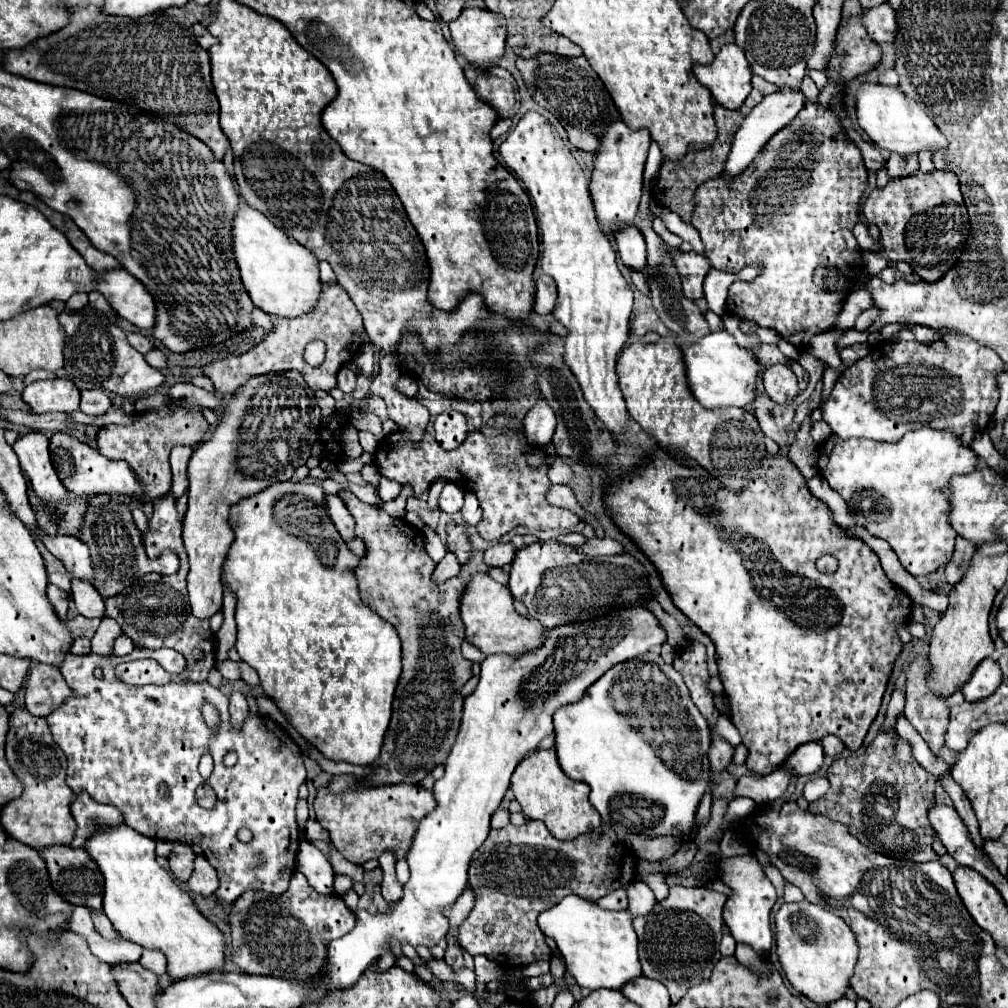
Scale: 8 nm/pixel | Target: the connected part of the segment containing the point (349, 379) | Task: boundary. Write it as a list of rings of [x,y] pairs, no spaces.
[[[342,368],[342,370],[338,372],[338,388],[340,388],[342,392],[346,392],[346,394],[356,388],[356,374],[354,374],[350,368]]]

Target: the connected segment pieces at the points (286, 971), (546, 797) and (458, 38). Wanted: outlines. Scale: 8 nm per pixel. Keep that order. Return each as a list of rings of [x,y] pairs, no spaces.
[[[294,872],[290,880],[290,888],[286,894],[272,896],[264,892],[244,892],[232,906],[230,928],[232,928],[232,960],[246,974],[272,974],[274,978],[312,978],[314,970],[324,966],[324,954],[328,942],[348,934],[356,920],[354,912],[344,904],[338,894],[318,894],[304,874]]]
[[[554,748],[538,750],[536,754],[530,754],[516,768],[510,790],[514,792],[516,800],[520,802],[522,812],[530,820],[542,820],[558,840],[574,840],[580,834],[600,828],[600,824],[602,824],[600,814],[588,800],[590,786],[584,782],[576,782],[562,772],[562,768],[558,766]]]
[[[464,8],[460,12],[460,16],[454,22],[450,22],[450,34],[452,34],[452,42],[454,42],[456,50],[470,64],[488,68],[488,66],[498,64],[500,56],[504,54],[506,22],[504,22],[502,14],[496,14],[496,12],[490,12],[484,8]]]

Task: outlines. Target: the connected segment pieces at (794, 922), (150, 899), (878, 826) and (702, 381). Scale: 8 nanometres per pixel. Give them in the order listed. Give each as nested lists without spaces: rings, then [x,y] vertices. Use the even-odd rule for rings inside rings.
[[[808,900],[800,904],[782,904],[774,916],[776,924],[776,954],[788,982],[818,1006],[830,1006],[836,998],[846,996],[854,964],[858,960],[858,946],[846,922]]]
[[[120,826],[116,830],[102,830],[96,832],[92,838],[86,840],[84,848],[92,856],[92,860],[100,866],[100,872],[104,874],[106,886],[104,886],[104,914],[126,940],[140,944],[146,950],[160,950],[166,956],[168,962],[168,976],[172,980],[182,980],[188,976],[208,974],[208,972],[222,972],[226,962],[226,940],[224,934],[218,930],[216,924],[212,924],[202,912],[196,908],[192,896],[182,890],[174,880],[172,874],[166,872],[156,862],[156,840],[150,840],[148,836],[142,836],[140,832],[132,830],[130,826]]]
[[[894,730],[880,732],[860,756],[836,758],[826,778],[830,780],[830,788],[822,798],[810,802],[810,812],[826,814],[844,824],[864,846],[884,856],[912,862],[938,860],[938,854],[932,850],[934,830],[928,822],[936,778],[914,760],[908,742]],[[894,824],[904,830],[884,830],[884,826],[892,828]]]
[[[724,327],[720,332],[704,336],[696,344],[684,344],[682,352],[688,368],[690,390],[704,408],[716,408],[716,406],[746,408],[756,396],[758,376],[764,364],[750,350],[736,346],[736,340]]]

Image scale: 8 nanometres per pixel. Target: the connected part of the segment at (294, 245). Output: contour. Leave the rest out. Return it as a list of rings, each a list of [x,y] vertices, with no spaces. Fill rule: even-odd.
[[[246,202],[240,204],[240,210],[234,218],[232,234],[234,256],[244,288],[260,310],[280,318],[298,318],[300,314],[308,314],[308,310],[314,310],[322,282],[318,272],[318,258],[308,248],[286,236],[262,212],[250,208]]]

